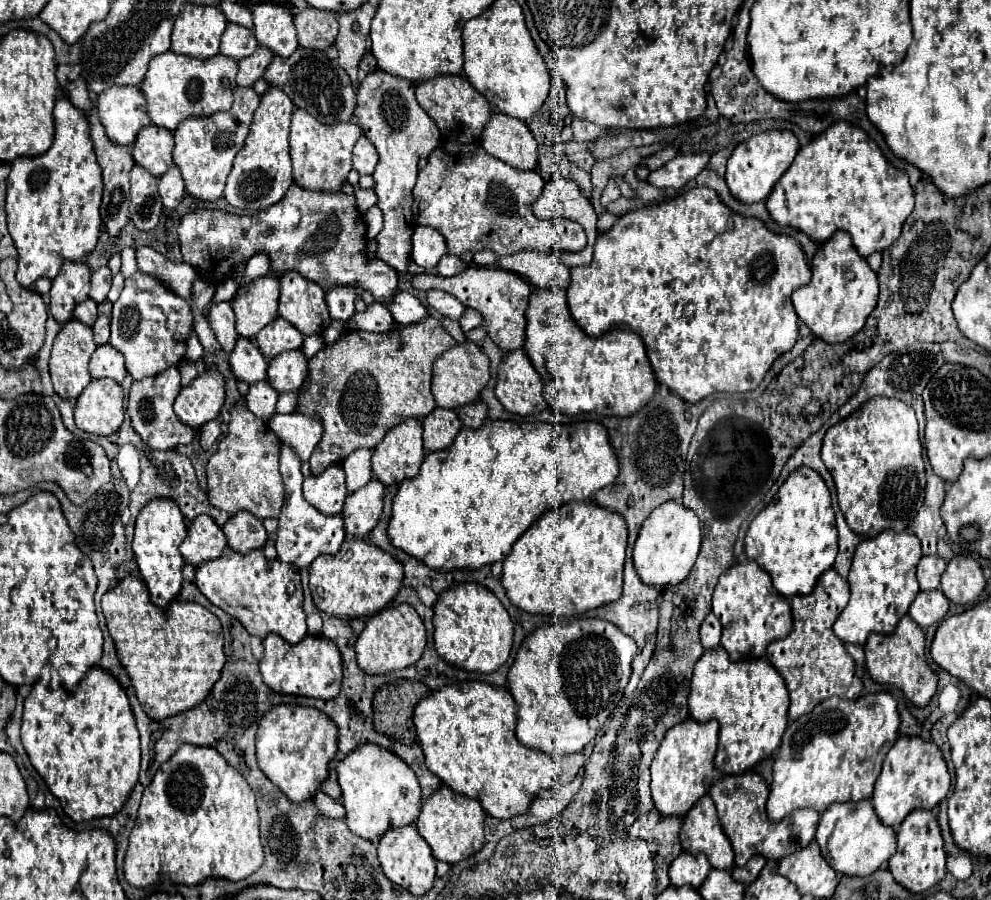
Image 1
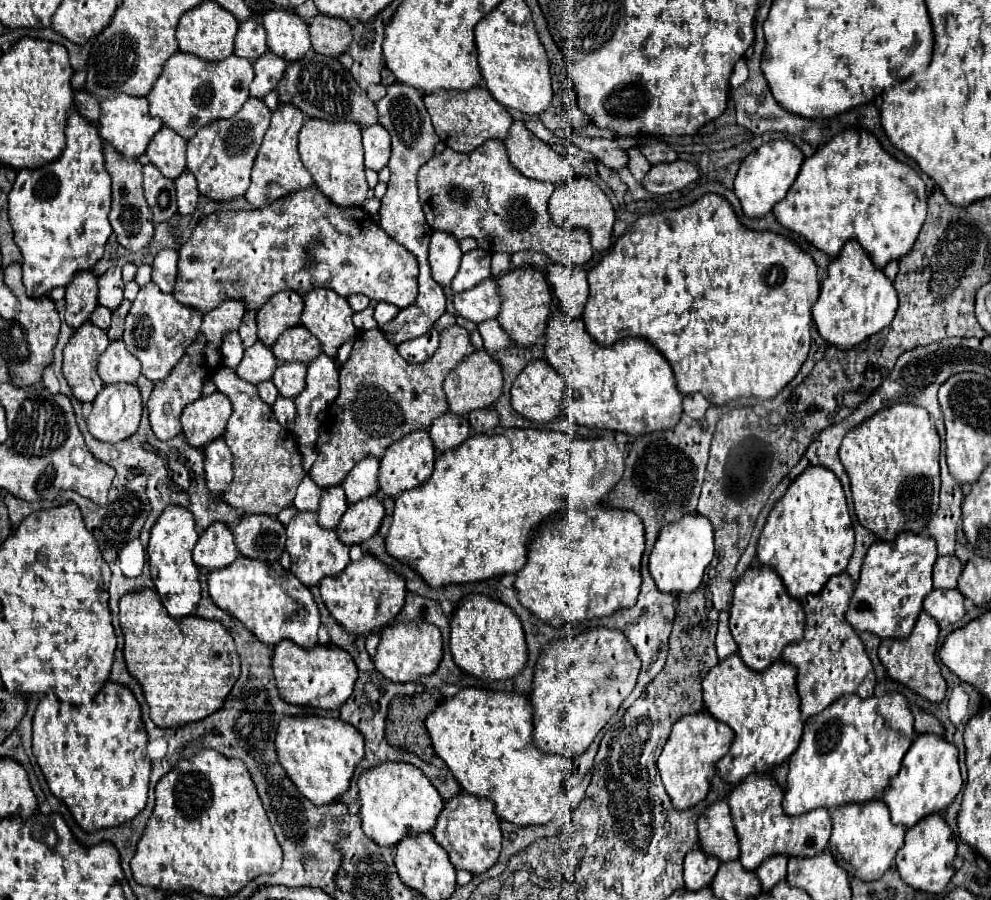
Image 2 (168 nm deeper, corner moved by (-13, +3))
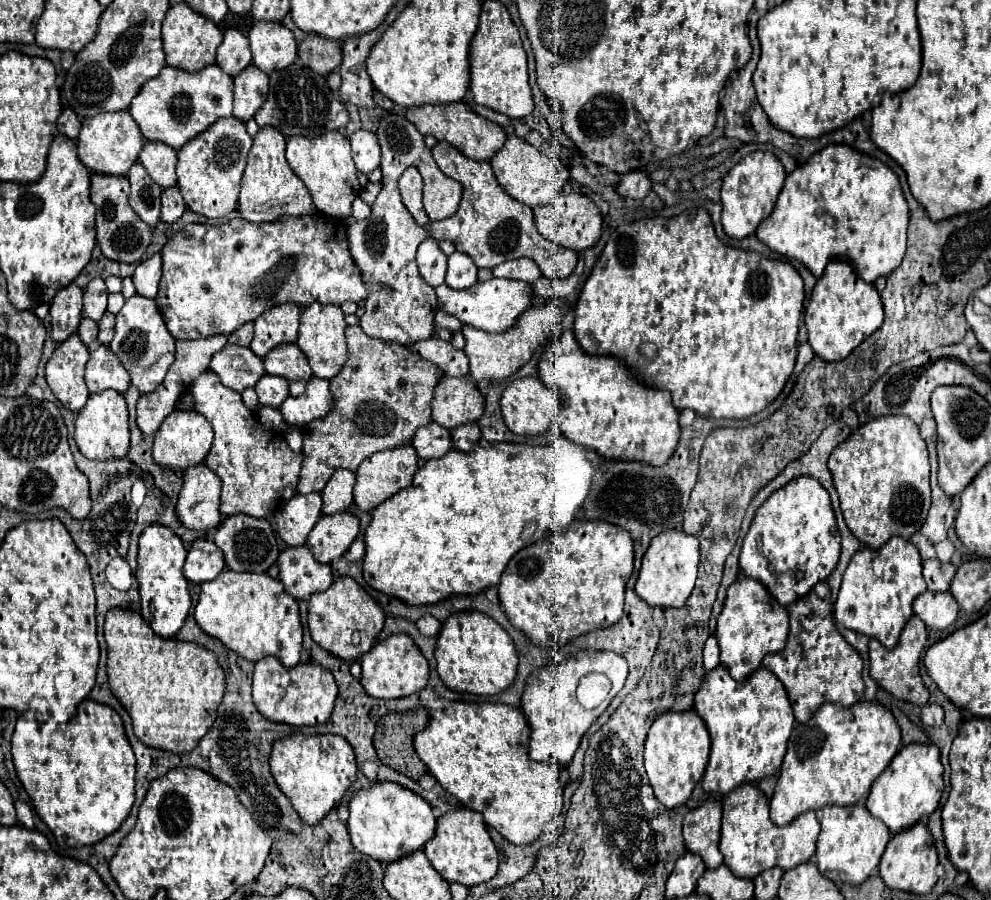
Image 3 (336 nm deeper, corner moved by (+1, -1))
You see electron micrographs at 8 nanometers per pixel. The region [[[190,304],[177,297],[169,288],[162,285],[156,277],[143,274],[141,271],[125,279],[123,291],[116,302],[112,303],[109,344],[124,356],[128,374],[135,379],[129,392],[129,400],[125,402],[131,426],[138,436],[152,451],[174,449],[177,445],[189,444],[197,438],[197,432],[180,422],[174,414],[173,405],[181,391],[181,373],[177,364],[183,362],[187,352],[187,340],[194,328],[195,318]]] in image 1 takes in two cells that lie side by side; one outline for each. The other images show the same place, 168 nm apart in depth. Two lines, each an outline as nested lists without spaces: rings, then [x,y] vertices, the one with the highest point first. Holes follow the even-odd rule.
[[[137,271],[125,279],[119,299],[112,303],[109,344],[123,354],[127,373],[135,381],[144,380],[183,362],[187,340],[195,324],[191,311],[185,299],[177,297],[156,277]]]
[[[177,366],[162,370],[159,374],[133,382],[129,400],[125,402],[131,426],[152,451],[174,449],[177,445],[189,444],[197,438],[197,432],[180,422],[174,414],[173,405],[181,391],[181,373]]]

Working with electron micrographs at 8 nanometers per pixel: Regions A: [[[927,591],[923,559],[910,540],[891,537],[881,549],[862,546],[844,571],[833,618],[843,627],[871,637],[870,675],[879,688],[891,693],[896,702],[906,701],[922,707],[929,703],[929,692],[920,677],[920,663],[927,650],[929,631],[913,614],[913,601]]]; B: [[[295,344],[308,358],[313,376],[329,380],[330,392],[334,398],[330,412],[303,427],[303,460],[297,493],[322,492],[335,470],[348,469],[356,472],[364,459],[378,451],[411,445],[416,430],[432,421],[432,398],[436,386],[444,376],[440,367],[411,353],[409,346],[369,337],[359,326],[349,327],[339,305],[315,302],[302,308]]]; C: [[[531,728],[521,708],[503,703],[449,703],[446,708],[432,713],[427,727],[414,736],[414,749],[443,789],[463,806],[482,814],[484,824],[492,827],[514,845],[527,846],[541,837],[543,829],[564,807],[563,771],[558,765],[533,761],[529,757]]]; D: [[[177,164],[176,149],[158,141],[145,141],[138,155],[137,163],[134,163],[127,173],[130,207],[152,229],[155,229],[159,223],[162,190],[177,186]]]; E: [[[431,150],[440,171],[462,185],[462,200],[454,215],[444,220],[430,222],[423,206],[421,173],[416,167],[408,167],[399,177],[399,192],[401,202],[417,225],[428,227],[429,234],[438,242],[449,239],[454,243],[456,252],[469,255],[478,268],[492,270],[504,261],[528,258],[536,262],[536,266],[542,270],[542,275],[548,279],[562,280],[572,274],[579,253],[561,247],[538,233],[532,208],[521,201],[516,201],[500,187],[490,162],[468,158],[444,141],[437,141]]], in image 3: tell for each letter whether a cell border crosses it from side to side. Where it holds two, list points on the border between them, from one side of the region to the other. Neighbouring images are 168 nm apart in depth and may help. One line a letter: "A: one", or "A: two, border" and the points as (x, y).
A: two, border (912, 613), (901, 630), (896, 644), (891, 649), (887, 648), (877, 638), (871, 638)
B: two, border (348, 327), (344, 330), (345, 343), (348, 349), (346, 362), (335, 375), (328, 379)
C: one
D: two, border (137, 162), (142, 165), (147, 174), (162, 189)
E: one

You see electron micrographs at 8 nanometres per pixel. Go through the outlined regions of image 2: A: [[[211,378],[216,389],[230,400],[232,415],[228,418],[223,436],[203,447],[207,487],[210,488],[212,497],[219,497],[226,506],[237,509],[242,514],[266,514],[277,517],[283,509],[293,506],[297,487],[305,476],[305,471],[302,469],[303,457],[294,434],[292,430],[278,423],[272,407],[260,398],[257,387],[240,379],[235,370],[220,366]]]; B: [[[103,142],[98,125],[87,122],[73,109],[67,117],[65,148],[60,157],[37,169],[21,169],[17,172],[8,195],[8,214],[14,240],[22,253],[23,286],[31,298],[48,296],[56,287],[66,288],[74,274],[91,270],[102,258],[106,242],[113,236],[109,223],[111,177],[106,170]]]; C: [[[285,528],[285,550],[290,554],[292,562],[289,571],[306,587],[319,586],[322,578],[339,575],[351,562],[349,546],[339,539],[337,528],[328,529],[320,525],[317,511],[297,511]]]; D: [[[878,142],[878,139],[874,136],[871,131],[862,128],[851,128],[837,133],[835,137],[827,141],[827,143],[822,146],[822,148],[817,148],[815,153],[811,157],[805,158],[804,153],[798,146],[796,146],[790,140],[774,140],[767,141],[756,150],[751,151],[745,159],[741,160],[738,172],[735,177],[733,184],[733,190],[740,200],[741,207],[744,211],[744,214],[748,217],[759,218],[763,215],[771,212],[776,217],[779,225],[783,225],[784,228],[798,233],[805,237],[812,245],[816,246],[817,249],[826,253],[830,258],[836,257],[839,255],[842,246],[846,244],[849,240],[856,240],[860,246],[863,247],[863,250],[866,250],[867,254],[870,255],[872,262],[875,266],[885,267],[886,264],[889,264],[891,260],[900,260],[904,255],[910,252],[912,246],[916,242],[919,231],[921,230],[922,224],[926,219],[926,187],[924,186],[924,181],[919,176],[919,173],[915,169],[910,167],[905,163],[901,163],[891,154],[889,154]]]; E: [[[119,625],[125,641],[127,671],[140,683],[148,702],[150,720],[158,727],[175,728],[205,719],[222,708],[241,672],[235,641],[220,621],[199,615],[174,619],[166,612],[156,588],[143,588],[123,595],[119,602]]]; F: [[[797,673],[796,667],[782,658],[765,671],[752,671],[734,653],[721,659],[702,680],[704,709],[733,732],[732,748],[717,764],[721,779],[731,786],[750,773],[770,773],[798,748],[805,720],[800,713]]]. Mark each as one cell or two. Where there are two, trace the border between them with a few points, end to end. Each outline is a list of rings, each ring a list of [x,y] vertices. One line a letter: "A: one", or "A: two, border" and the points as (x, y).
A: two, border (223, 435), (225, 445), (231, 455), (232, 477), (229, 480), (228, 486), (217, 496)
B: one
C: one
D: two, border (804, 157), (792, 184), (785, 192), (784, 197), (771, 211)
E: one
F: one

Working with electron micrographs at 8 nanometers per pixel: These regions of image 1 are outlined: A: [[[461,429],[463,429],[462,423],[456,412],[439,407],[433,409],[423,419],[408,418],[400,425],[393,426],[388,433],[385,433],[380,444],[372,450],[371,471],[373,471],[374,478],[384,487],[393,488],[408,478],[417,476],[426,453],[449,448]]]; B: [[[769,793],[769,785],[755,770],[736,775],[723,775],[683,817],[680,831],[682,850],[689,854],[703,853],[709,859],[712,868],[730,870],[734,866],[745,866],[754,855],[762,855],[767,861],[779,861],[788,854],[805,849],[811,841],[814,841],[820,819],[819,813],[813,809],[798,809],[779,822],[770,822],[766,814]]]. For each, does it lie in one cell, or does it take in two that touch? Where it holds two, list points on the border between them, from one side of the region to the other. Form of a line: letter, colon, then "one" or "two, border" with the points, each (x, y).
A: two, border (422, 419), (422, 445), (427, 451)
B: two, border (707, 794), (715, 806), (722, 831), (730, 842), (734, 865)

